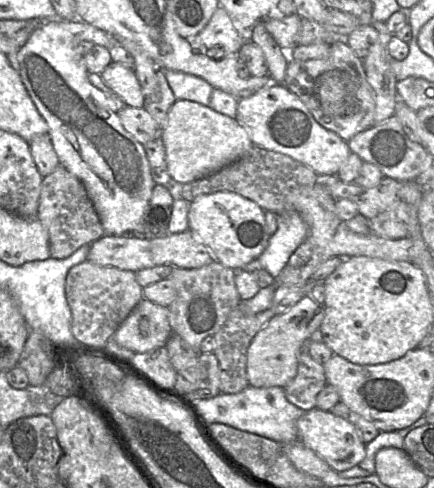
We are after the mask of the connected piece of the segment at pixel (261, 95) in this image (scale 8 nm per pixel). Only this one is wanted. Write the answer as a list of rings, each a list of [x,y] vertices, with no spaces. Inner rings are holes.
[[[274,82],[238,100],[235,118],[221,114],[209,105],[176,100],[161,128],[161,139],[168,172],[182,184],[220,170],[242,157],[253,145],[285,154],[318,175],[337,175],[351,152],[348,142],[322,127],[294,93]]]

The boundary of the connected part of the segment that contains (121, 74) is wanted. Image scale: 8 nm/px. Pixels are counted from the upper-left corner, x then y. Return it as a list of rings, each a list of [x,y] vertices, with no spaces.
[[[111,62],[100,73],[100,76],[104,84],[117,94],[126,105],[135,108],[144,107],[145,97],[132,67]]]

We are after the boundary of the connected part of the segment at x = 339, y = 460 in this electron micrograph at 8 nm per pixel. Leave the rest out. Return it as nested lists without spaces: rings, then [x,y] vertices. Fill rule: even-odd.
[[[317,407],[305,411],[297,420],[297,429],[298,439],[337,472],[357,466],[365,458],[366,444],[361,439],[356,427],[331,411],[324,411]]]

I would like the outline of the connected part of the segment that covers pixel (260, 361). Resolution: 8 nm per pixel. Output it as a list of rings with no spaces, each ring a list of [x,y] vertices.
[[[310,295],[304,296],[286,311],[275,315],[253,337],[246,353],[246,376],[250,386],[256,388],[281,387],[289,384],[297,373],[298,357],[312,335],[318,331],[324,317],[322,304],[315,302]]]

